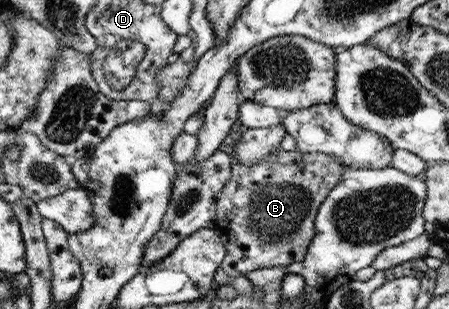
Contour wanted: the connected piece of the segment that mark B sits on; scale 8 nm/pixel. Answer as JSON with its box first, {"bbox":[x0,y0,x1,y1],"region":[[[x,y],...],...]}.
{"bbox":[216,145,348,279],"region":[[[227,145],[224,151],[232,159],[232,177],[226,182],[221,197],[217,201],[216,229],[221,231],[228,255],[221,264],[228,276],[242,279],[259,268],[286,266],[299,263],[305,259],[314,235],[317,235],[314,223],[317,221],[321,203],[329,197],[330,191],[338,185],[344,173],[348,171],[346,165],[338,163],[336,157],[324,153],[302,153],[298,150],[285,151],[281,147],[261,158],[255,166],[246,166],[234,156],[234,145]]]}

